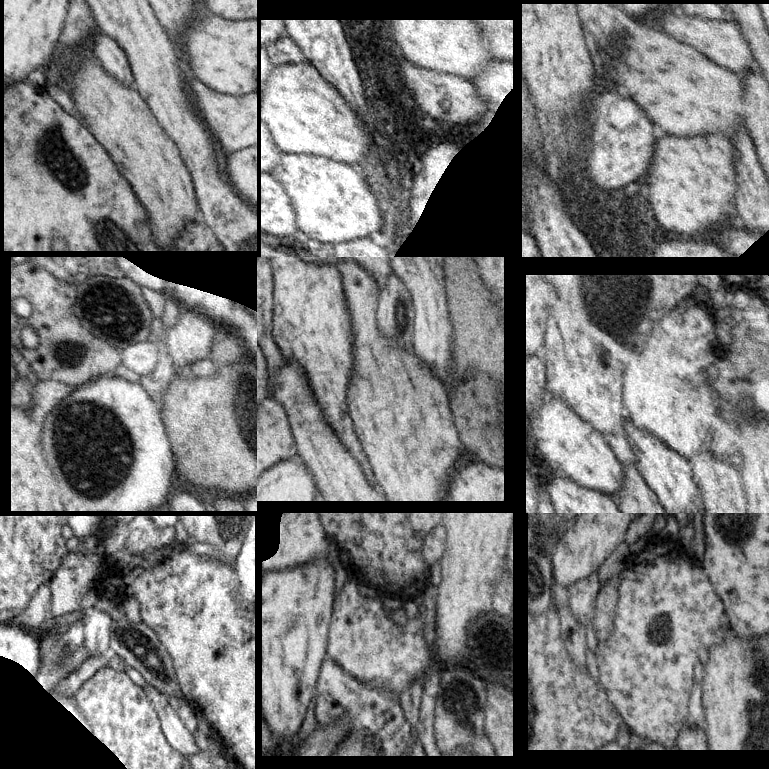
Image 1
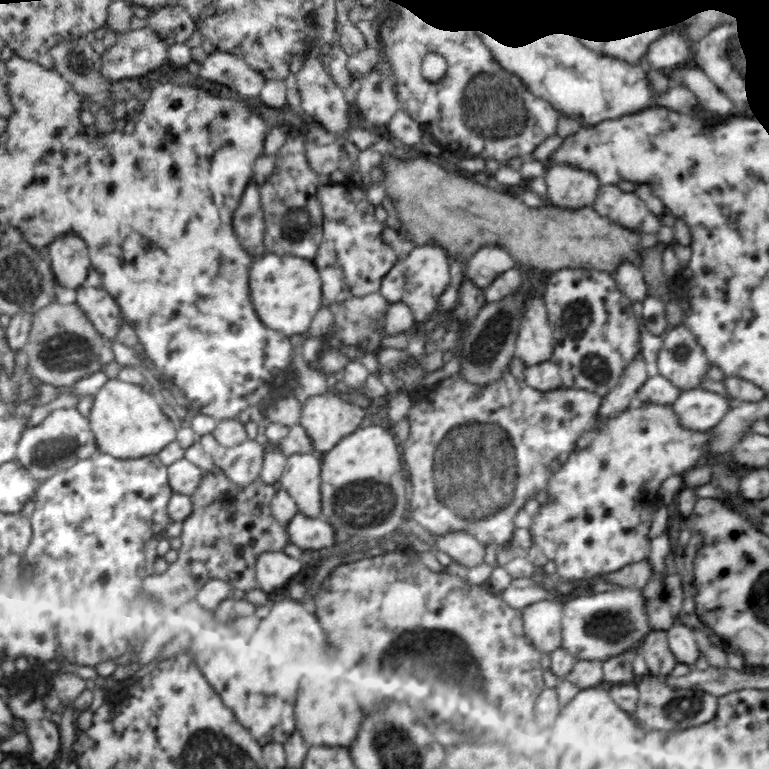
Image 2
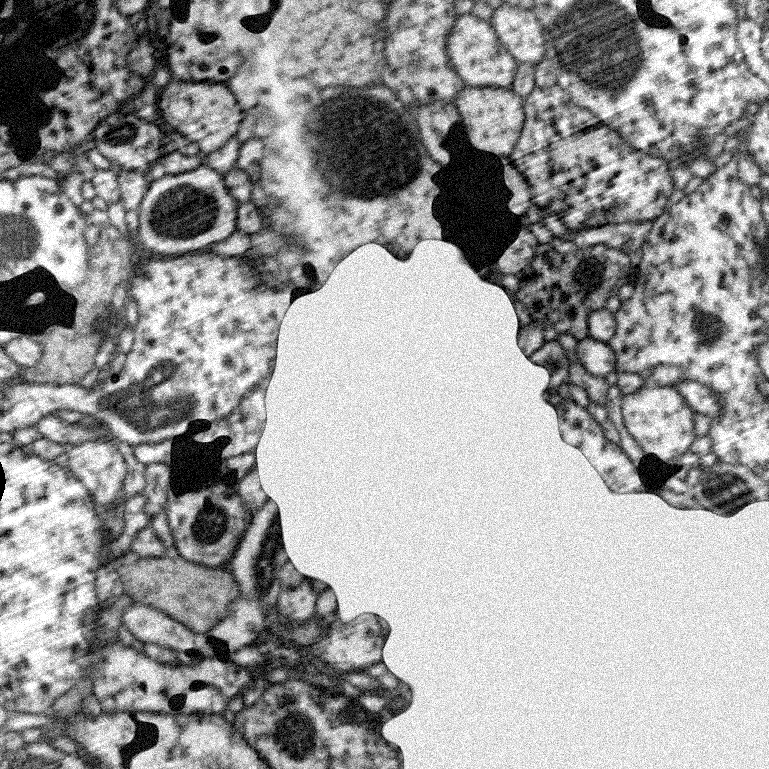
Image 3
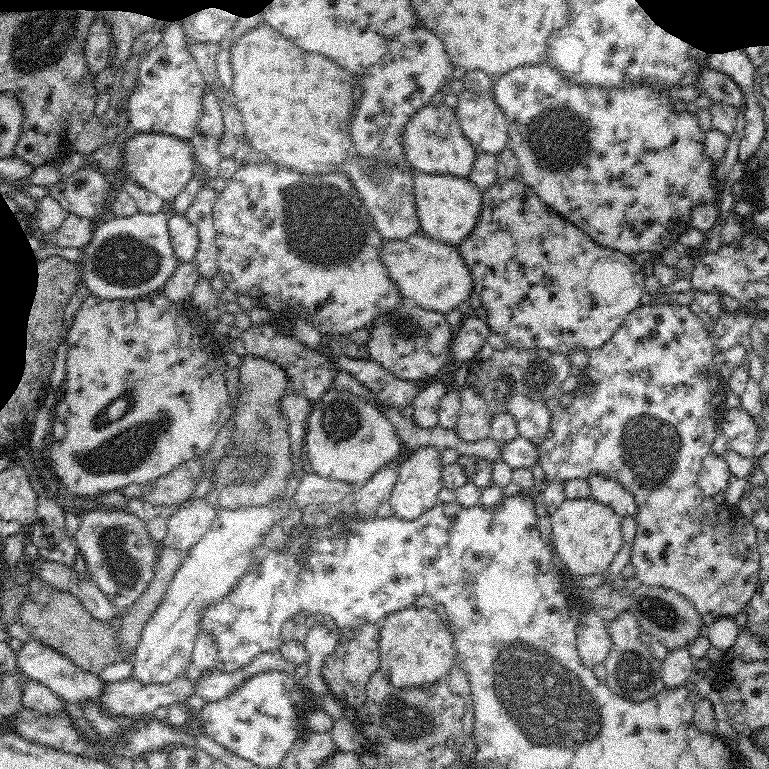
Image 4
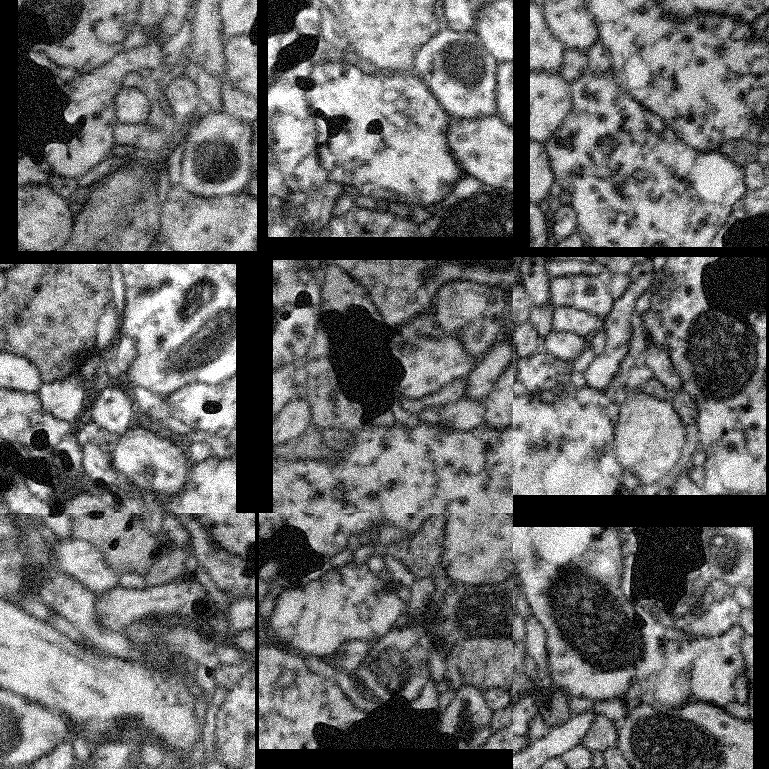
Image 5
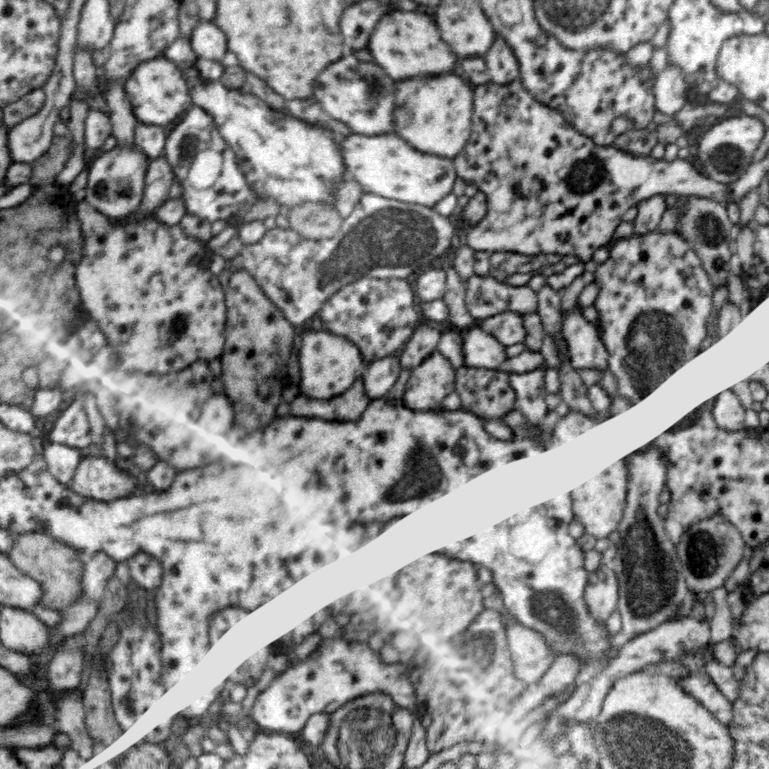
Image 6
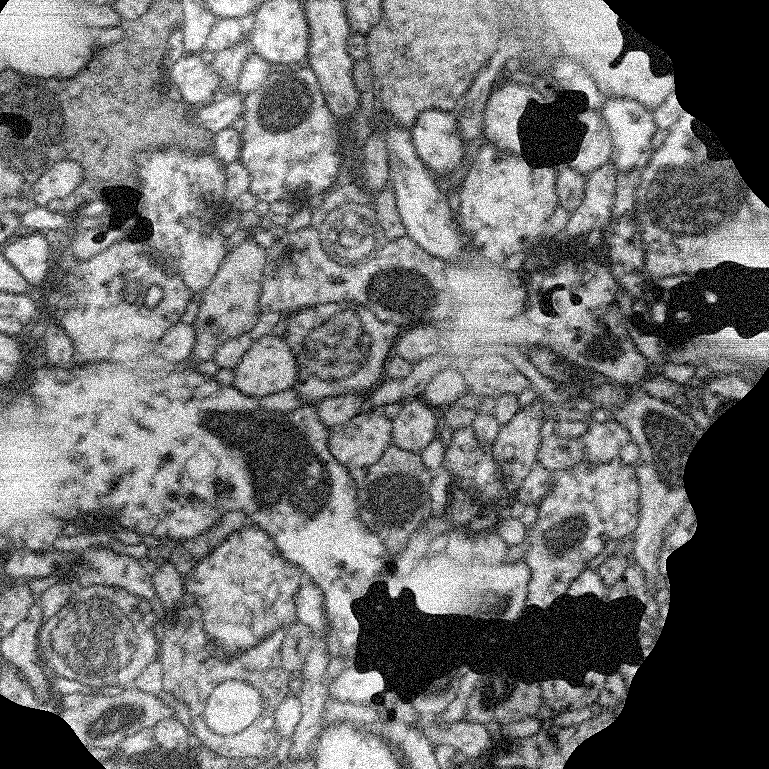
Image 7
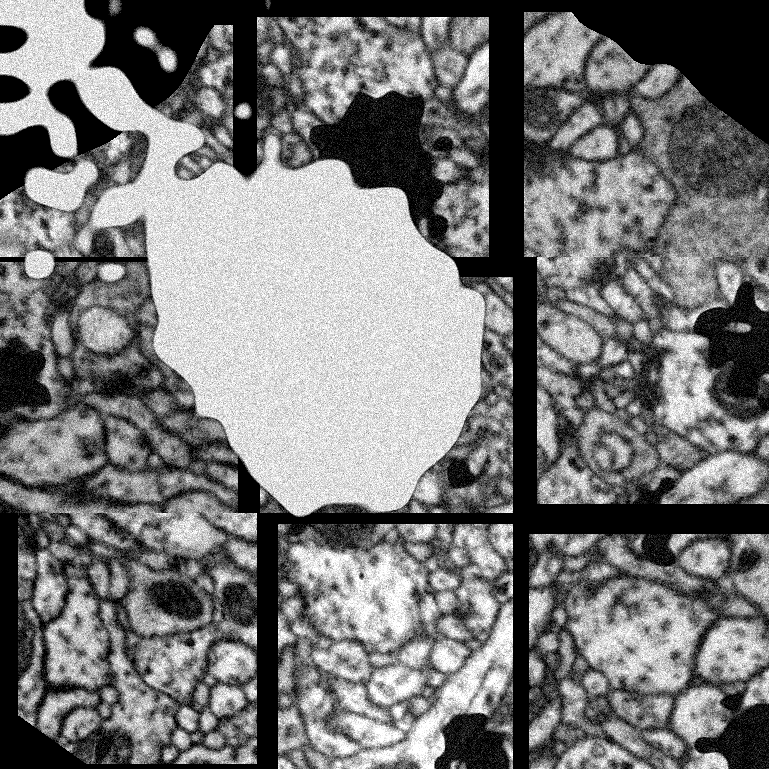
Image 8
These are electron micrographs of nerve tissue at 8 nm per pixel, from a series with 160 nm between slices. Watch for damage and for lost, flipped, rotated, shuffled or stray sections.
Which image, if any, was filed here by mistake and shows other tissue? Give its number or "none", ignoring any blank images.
1

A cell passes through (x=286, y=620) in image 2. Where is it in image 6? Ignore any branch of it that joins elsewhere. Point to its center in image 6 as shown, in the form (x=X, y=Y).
(x=386, y=168)

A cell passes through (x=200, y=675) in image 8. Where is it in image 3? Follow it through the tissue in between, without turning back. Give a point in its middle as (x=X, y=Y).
(x=708, y=288)

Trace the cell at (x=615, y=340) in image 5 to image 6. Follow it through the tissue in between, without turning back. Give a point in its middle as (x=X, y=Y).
(x=531, y=395)

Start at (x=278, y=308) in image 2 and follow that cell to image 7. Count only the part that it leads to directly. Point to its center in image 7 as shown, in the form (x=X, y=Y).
(x=244, y=588)

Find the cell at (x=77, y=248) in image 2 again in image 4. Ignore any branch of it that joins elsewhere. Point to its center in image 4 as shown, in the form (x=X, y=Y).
(x=632, y=674)

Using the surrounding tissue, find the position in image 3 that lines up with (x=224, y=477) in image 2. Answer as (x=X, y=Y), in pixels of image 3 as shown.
(x=568, y=357)

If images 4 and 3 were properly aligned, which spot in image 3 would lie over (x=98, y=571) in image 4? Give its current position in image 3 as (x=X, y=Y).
(x=176, y=525)

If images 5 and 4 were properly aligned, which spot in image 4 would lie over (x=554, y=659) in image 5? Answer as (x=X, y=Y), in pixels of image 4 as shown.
(x=504, y=733)

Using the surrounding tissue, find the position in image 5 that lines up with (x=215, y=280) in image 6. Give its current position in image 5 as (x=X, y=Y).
(x=307, y=277)

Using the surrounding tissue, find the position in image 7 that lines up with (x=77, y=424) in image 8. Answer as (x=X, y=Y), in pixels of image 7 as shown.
(x=329, y=730)

